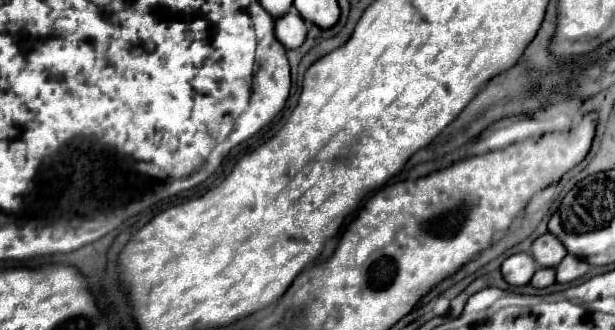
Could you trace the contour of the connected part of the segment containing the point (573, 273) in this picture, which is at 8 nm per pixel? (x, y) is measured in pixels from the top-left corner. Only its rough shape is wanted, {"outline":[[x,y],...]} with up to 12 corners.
{"outline":[[566,255],[556,267],[556,283],[570,283],[588,271],[586,261]]}

